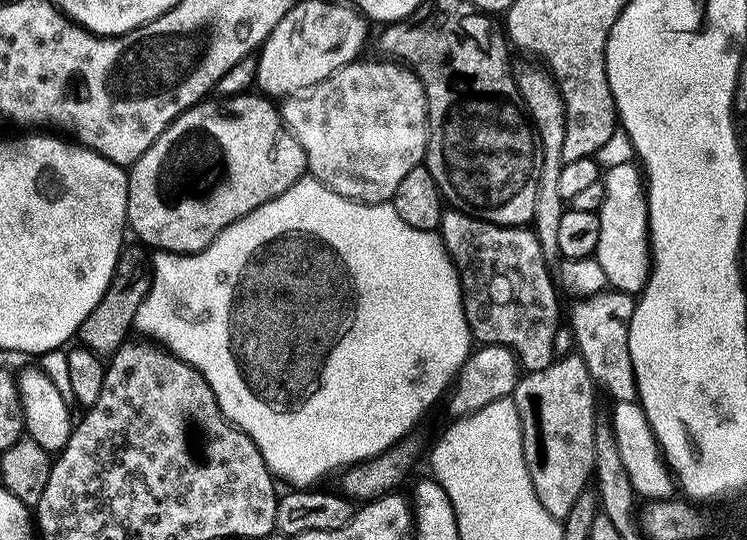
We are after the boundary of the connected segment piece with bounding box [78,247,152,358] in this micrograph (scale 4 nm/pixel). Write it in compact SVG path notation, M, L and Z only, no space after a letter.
M129 247L120 257L111 286L98 304L96 310L88 316L78 335L83 347L93 351L101 358L111 358L123 347L133 333L137 314L152 287L152 270L149 257L141 247Z

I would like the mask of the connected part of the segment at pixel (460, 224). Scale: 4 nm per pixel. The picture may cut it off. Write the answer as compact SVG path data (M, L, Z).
M448 210L444 213L438 235L444 240L460 276L460 286L464 289L464 313L473 341L480 346L506 346L520 359L521 369L525 373L541 372L549 368L557 359L555 334L562 326L560 296L556 293L557 281L552 281L552 272L548 269L549 257L545 256L535 231L531 227L498 226L465 212Z

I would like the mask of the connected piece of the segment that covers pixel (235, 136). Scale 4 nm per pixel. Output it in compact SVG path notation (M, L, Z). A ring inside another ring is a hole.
M245 94L233 96L231 98L214 98L207 101L201 101L196 106L186 111L173 122L162 135L157 138L157 142L149 148L144 155L139 158L129 171L129 198L127 202L127 225L132 234L136 234L143 245L150 245L157 251L171 252L171 254L198 254L206 249L216 239L222 230L229 228L234 222L240 221L254 210L261 208L268 201L280 197L286 190L295 186L297 181L307 175L307 156L294 135L289 131L283 121L283 117L277 108L277 105L267 97L254 94Z

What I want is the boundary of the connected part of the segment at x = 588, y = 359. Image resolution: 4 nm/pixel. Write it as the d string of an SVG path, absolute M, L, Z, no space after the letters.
M606 290L601 294L597 294L594 297L587 297L579 299L578 304L574 305L570 312L569 325L574 333L575 345L577 346L579 355L581 355L587 364L587 368L590 370L592 380L597 383L597 385L604 389L606 388L609 394L614 398L613 401L622 404L634 404L637 403L639 396L637 394L637 376L634 374L633 359L630 357L630 346L629 346L629 330L632 325L633 316L636 313L637 299L631 294L624 294L615 290Z

